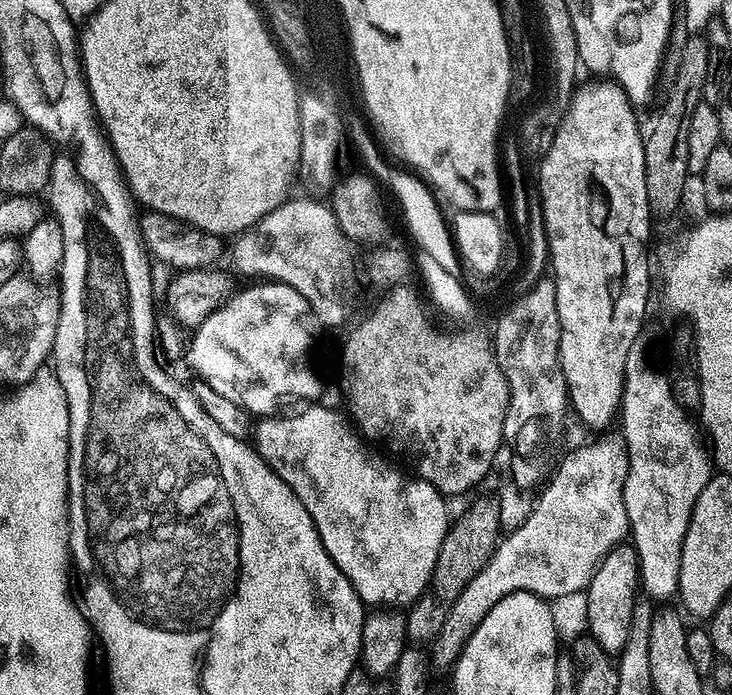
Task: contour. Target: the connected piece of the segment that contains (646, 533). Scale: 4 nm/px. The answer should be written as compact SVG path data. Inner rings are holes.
M643 339L636 340L630 354L626 354L618 424L624 427L622 435L628 451L624 501L630 543L638 554L643 595L656 601L677 595L682 542L694 502L698 502L698 494L706 490L706 482L714 475L714 464L698 428L696 433L688 421L691 419L674 398L671 379L652 369L644 343Z

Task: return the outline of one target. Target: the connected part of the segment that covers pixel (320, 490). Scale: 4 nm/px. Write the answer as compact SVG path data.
M308 408L305 412L294 413L293 416L280 415L273 414L255 421L254 437L256 436L256 440L254 439L254 447L256 453L272 467L274 474L278 474L278 478L282 478L282 482L286 482L286 486L290 486L290 490L294 490L294 494L298 494L298 502L302 502L302 506L306 506L310 518L314 518L314 526L322 538L330 558L334 558L338 570L342 570L342 574L346 574L346 578L354 586L354 590L365 605L400 610L417 603L427 593L431 585L440 548L450 529L452 517L450 518L448 514L447 504L449 503L447 499L434 485L417 476L410 476L404 480L401 472L394 465L390 464L380 453L375 452L375 450L378 451L375 447L366 443L365 437L353 427L347 415L341 414L339 416L332 408Z

